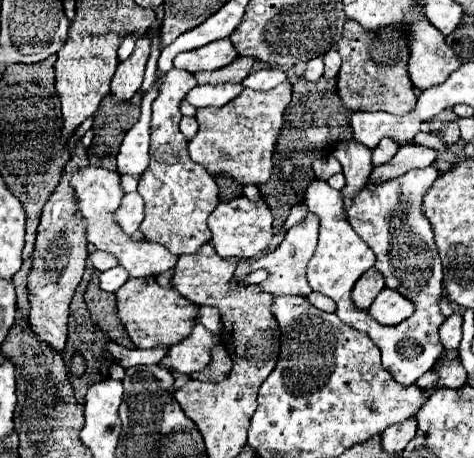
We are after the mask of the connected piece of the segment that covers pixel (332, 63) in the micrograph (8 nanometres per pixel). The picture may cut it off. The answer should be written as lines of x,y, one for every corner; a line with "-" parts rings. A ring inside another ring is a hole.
330,49
326,55
324,55
324,63
326,63
326,69
324,69
324,77
326,79
332,79
338,75
338,69
340,69
340,55
336,49

